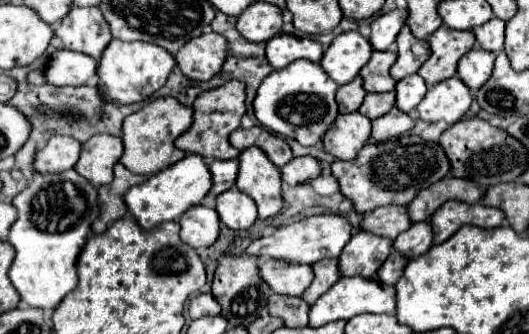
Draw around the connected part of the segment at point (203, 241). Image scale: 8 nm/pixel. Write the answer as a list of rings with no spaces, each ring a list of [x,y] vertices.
[[[193,206],[181,218],[181,240],[195,250],[211,246],[219,236],[219,216],[213,208]]]

